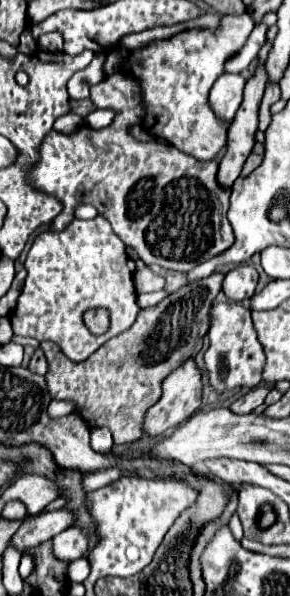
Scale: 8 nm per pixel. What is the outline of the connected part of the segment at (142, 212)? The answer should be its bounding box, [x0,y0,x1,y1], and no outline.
[25,74,235,272]

